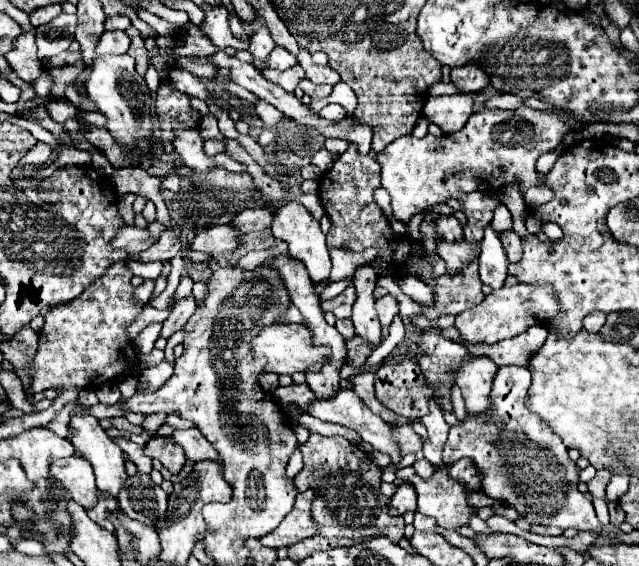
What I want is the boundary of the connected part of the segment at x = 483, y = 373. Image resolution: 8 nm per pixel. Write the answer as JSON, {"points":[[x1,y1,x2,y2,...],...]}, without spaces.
{"points":[[468,355,456,373,456,385,462,389,466,411,482,413,488,409,488,393,498,365,486,355]]}

